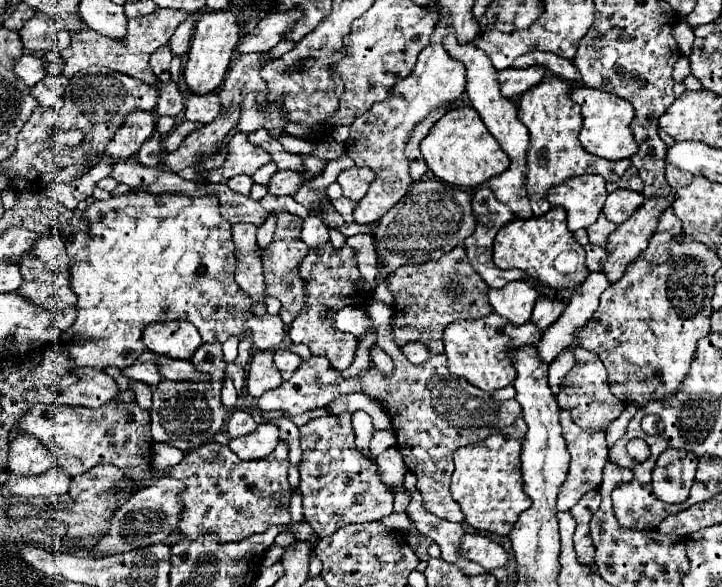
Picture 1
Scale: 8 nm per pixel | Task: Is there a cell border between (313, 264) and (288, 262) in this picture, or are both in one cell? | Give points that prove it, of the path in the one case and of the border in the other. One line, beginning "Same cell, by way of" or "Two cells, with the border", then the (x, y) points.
Two cells, with the border (286, 327), (292, 324), (296, 315), (305, 307), (304, 303), (307, 299), (305, 283), (300, 277), (299, 266), (308, 254), (308, 251), (311, 250)

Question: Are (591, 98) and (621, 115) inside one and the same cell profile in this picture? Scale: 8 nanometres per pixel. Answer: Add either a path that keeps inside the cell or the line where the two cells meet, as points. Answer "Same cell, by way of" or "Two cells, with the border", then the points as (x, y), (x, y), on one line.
Same cell, by way of (605, 107)

